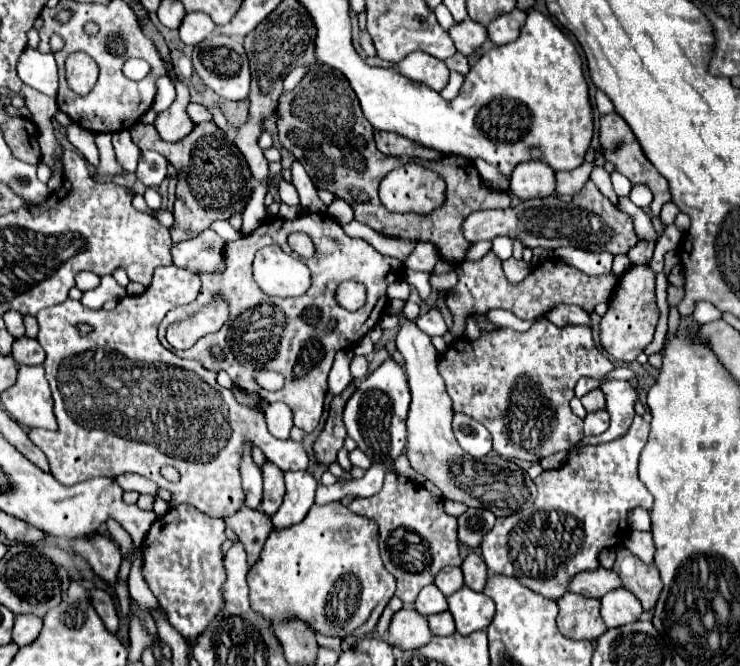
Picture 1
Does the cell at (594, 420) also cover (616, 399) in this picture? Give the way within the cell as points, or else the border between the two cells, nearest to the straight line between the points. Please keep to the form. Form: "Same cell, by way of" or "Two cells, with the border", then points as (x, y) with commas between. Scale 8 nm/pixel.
Two cells, with the border (584, 436), (601, 435), (608, 430), (610, 416), (606, 409)

